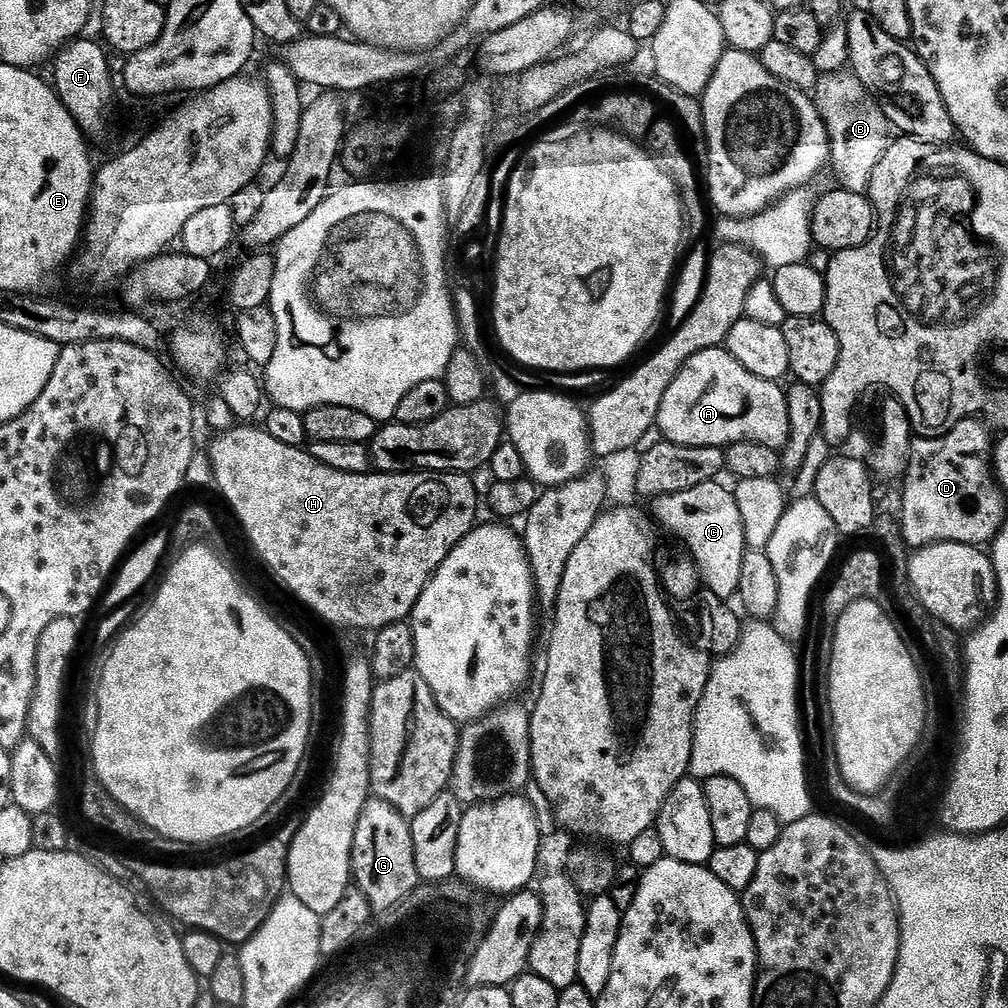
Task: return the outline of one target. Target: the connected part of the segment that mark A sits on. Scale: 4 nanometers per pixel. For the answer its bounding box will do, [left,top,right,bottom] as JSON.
[656,347,790,450]

